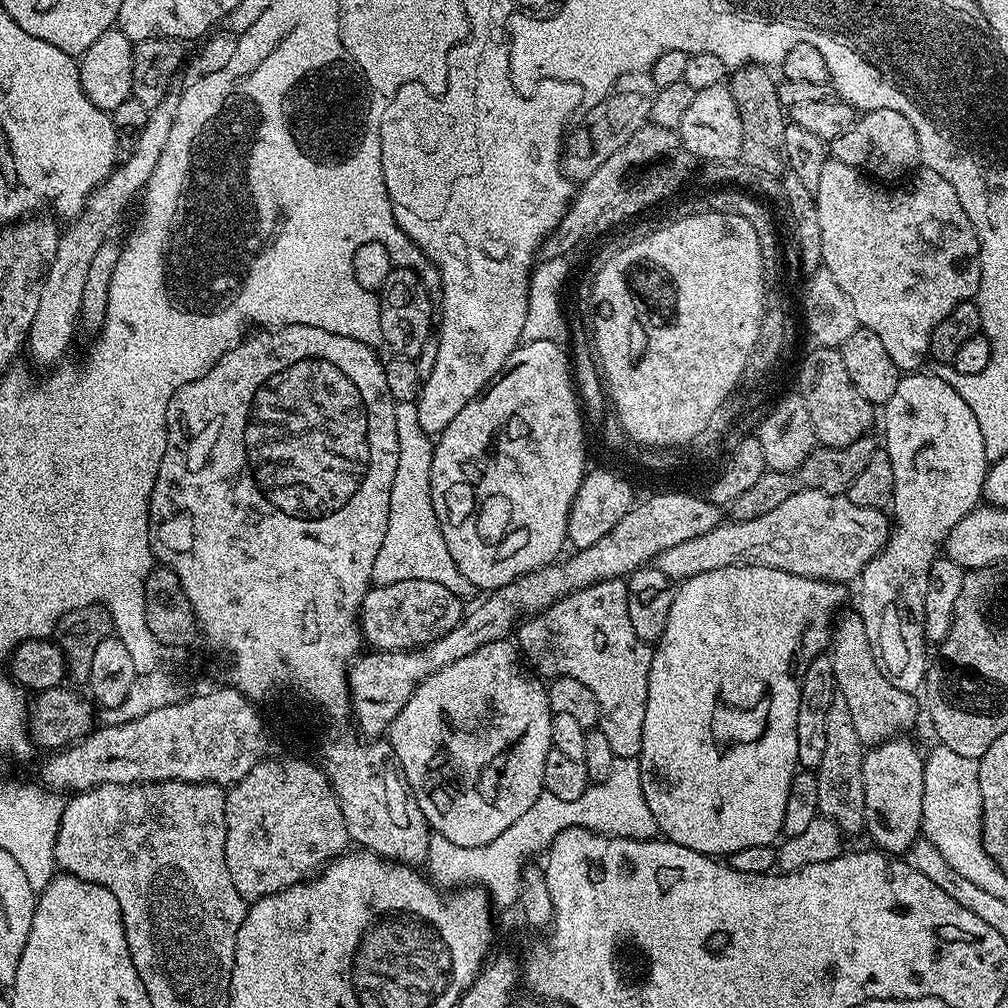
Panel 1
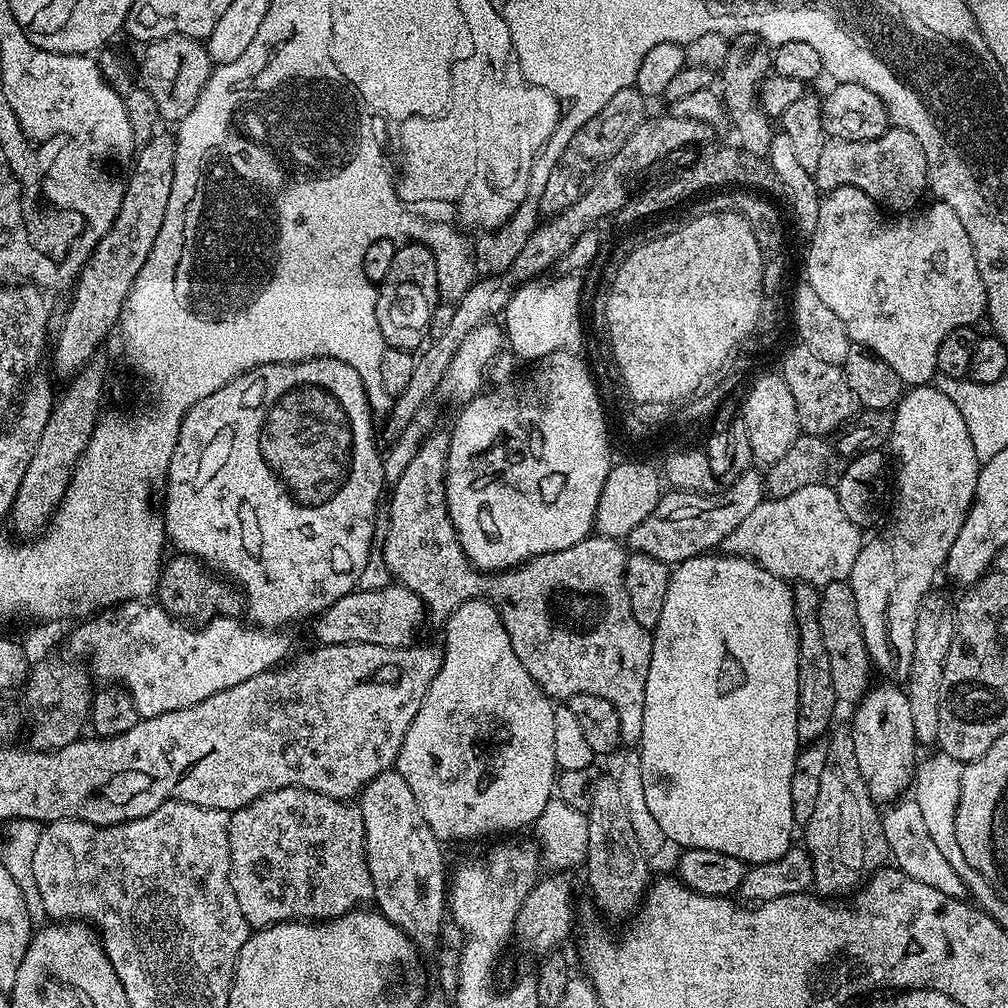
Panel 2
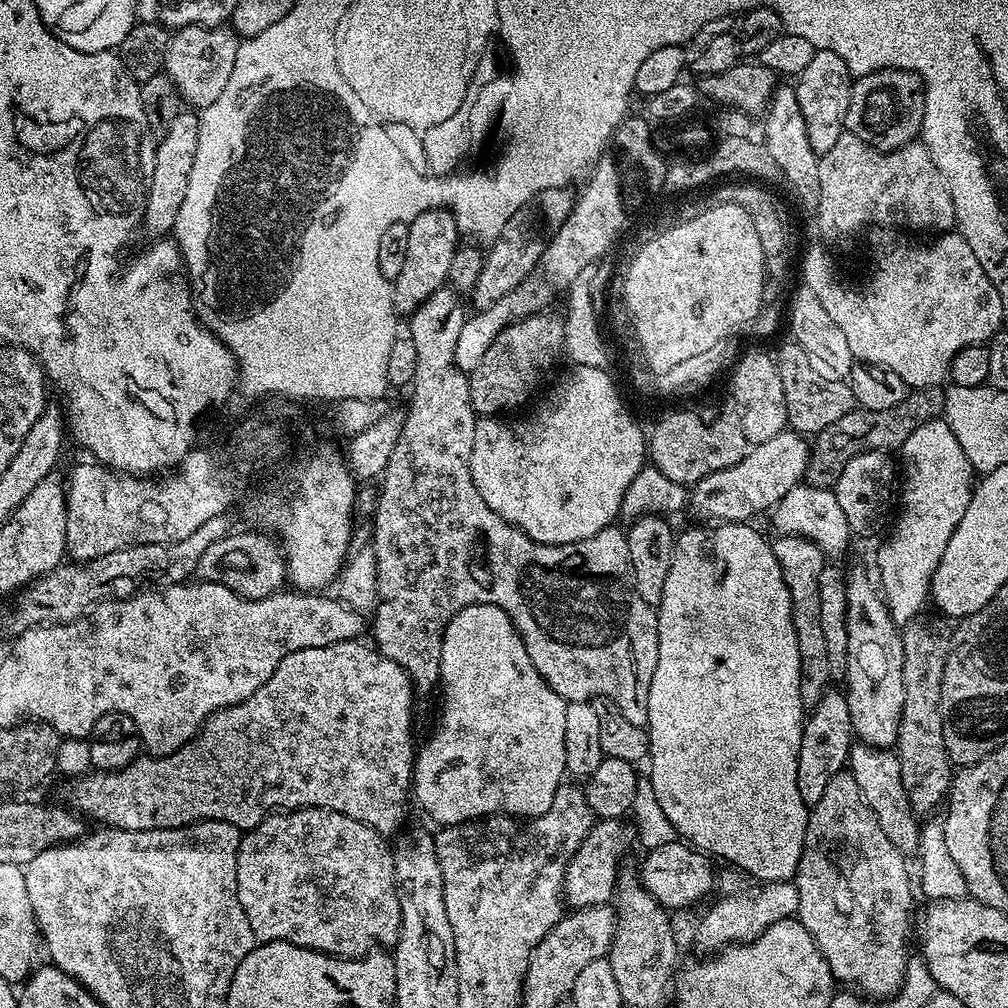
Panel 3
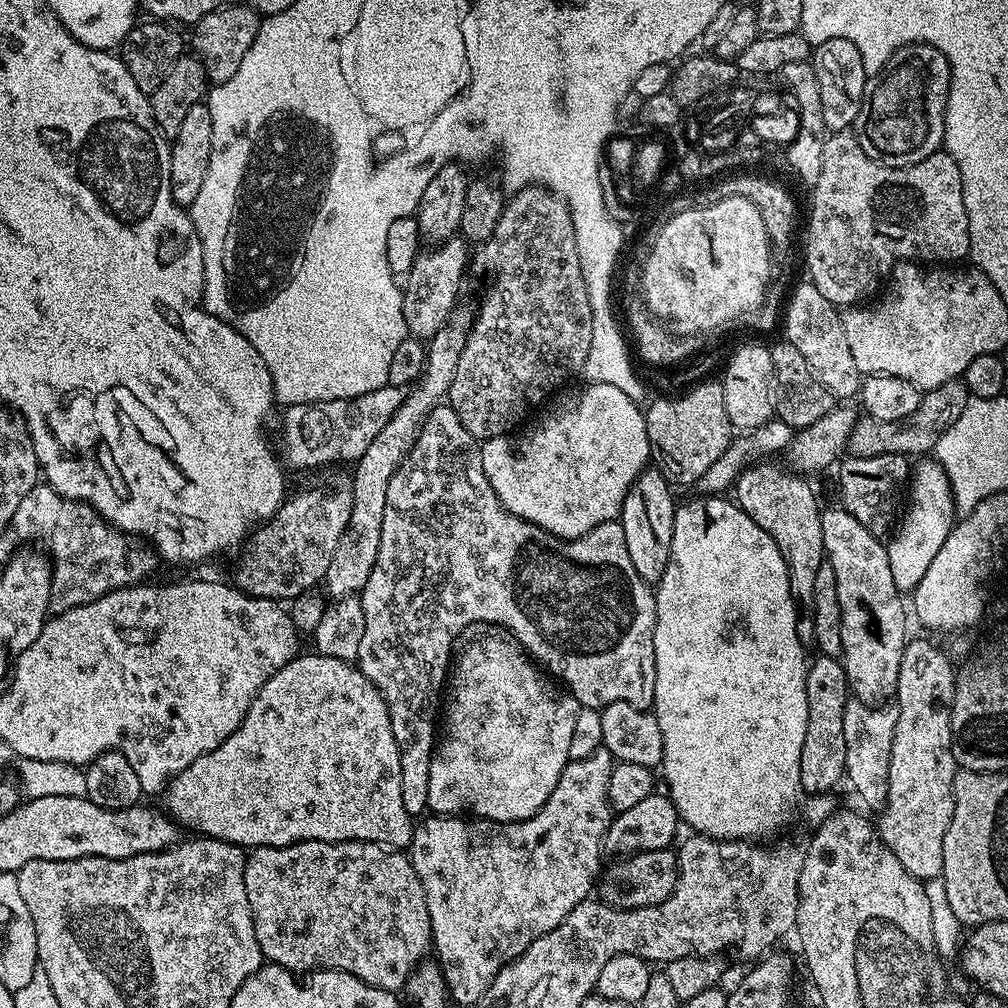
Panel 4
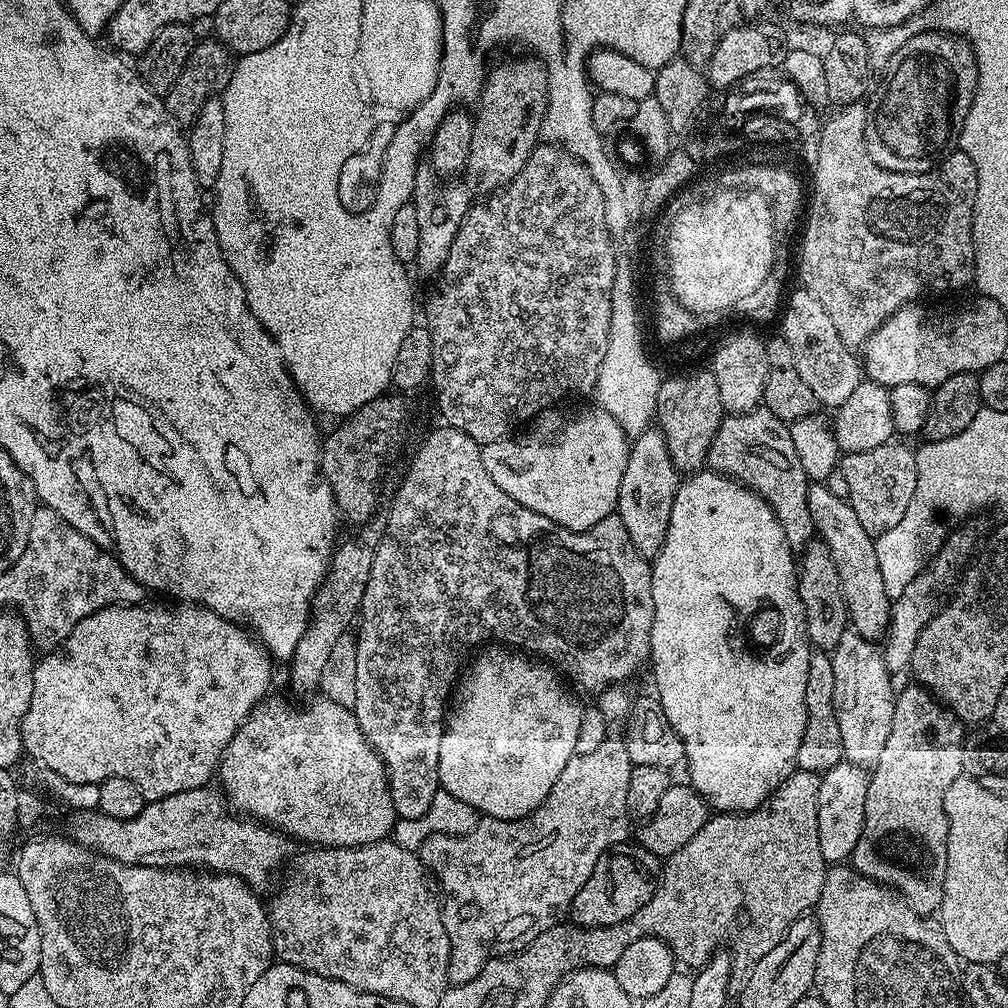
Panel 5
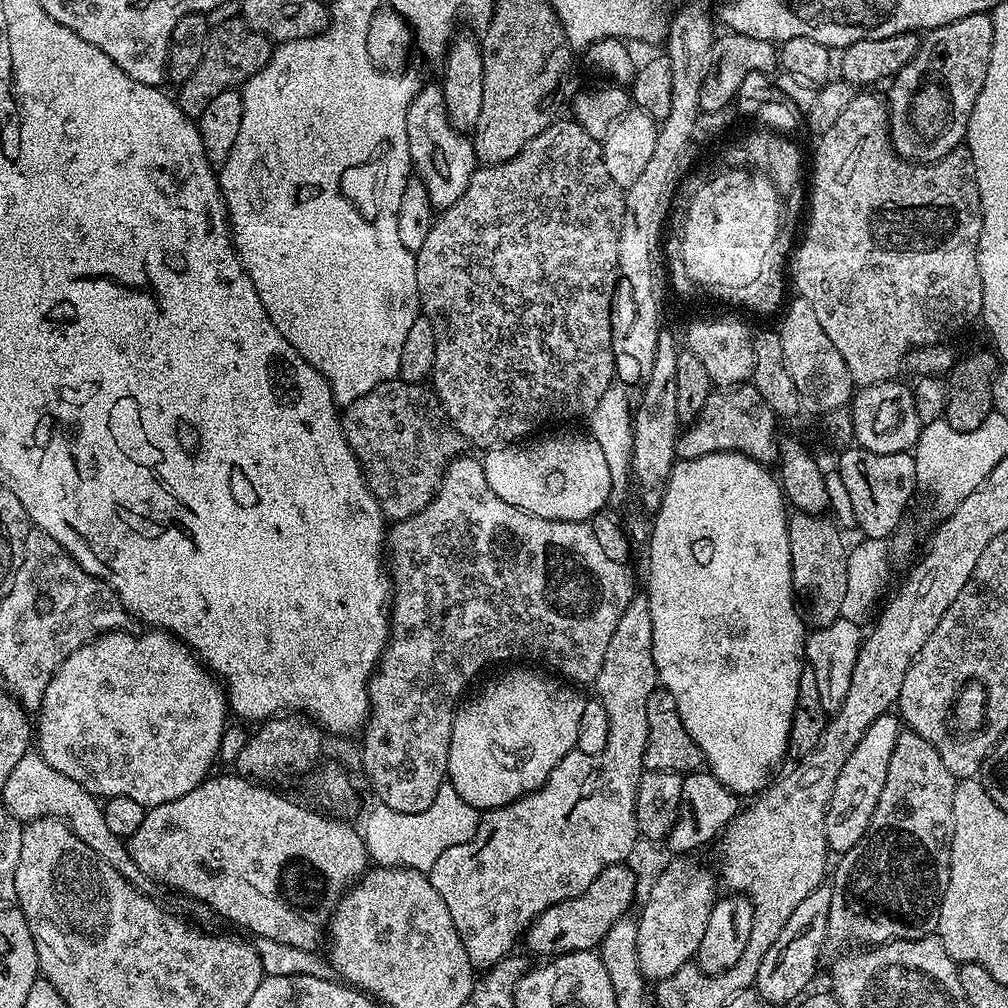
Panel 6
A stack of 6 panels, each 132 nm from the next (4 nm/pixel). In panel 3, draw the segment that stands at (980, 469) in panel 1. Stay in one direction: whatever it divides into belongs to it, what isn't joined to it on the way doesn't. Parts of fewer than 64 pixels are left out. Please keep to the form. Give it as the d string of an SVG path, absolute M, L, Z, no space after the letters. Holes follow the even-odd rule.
M943 418L928 420L922 426L918 426L918 430L914 430L914 434L906 438L906 442L898 452L899 455L904 455L903 475L904 472L908 475L905 480L903 477L902 487L898 492L899 503L901 500L904 505L901 508L899 505L894 527L887 533L888 541L876 552L877 573L875 572L875 575L878 577L878 591L884 598L884 604L893 622L897 626L903 626L921 615L923 608L920 607L924 603L926 605L929 603L934 570L938 570L938 562L942 562L942 554L946 554L950 534L958 530L958 522L962 522L962 514L966 514L966 506L970 506L974 487L974 469L970 458L966 458L966 450L958 446L958 438L954 438L954 430L950 430L948 421Z

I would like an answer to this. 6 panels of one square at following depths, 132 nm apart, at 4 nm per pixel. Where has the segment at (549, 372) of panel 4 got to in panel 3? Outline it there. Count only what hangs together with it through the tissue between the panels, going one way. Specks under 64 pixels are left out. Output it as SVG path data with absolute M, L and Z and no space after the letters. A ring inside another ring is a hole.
M543 310L532 316L522 317L505 328L494 338L486 354L483 354L478 366L468 376L468 389L470 390L470 402L472 409L481 417L508 414L511 408L520 408L532 396L532 391L540 384L540 379L552 368L556 355L564 348L564 322L558 315L551 316L551 311Z

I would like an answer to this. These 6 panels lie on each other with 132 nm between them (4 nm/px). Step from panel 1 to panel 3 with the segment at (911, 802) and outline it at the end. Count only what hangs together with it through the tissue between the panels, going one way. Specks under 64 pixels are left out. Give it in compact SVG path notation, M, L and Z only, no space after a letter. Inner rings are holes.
M864 572L847 573L846 650L848 674L846 695L855 739L871 748L891 749L900 733L904 705L904 647L901 629L893 622L873 577Z

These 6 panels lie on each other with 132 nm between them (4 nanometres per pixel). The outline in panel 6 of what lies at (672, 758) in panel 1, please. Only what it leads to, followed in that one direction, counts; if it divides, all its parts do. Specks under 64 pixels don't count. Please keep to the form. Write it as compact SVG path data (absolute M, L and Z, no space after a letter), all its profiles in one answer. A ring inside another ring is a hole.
M719 452L718 454L706 454L702 458L677 460L676 465L672 467L668 484L664 488L660 509L656 511L651 521L650 535L646 545L646 551L648 551L646 595L652 623L652 657L659 683L666 690L670 690L678 706L682 726L686 726L686 734L690 734L690 738L694 738L694 742L699 746L707 771L714 773L718 782L722 782L722 786L726 786L737 794L743 794L743 792L756 794L767 788L774 776L772 771L783 760L786 760L788 735L798 702L798 682L806 666L805 621L802 619L801 609L800 612L796 609L797 597L792 587L792 559L788 537L790 512L786 507L784 489L780 487L779 479L773 473L771 476L768 472L771 471L765 465L748 456L743 456L740 452ZM884 713L874 720L866 730L862 741L851 752L831 792L826 814L826 838L829 851L843 854L853 848L866 832L878 797L882 794L883 783L890 766L894 745L902 731L902 724L895 713Z

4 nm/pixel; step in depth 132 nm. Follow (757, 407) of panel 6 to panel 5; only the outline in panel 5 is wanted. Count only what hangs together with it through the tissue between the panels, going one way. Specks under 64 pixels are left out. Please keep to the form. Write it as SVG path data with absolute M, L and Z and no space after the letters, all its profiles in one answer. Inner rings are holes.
M763 406L749 412L733 412L725 415L718 426L714 438L708 447L707 467L719 476L729 476L739 484L746 485L751 492L757 492L774 510L778 518L778 526L786 533L786 542L794 550L802 550L816 536L814 518L810 518L810 506L806 503L809 479L806 470L802 470L802 462L798 462L798 450L794 450L794 442L790 438L788 424L782 418L770 414Z

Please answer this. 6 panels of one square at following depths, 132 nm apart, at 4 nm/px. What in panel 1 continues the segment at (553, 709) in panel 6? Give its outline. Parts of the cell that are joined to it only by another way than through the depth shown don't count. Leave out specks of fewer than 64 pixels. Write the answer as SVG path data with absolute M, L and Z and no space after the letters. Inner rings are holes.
M507 639L490 642L474 650L474 654L466 654L466 658L458 658L458 662L450 662L433 676L427 676L416 687L414 694L410 694L406 706L398 710L398 718L394 718L394 722L388 725L386 739L392 746L392 755L402 773L402 779L411 799L415 807L416 804L420 807L419 815L428 823L432 832L442 834L442 838L450 838L454 846L486 846L486 842L494 842L494 838L498 838L498 834L502 834L505 830L510 830L510 826L514 826L514 822L518 822L518 818L522 818L522 814L526 814L526 810L530 810L530 806L534 806L534 802L538 802L538 798L545 791L542 770L546 770L546 754L553 748L550 722L554 713L548 701L547 687L539 679L531 680L524 673L525 665L518 655L517 645L508 643L512 642Z

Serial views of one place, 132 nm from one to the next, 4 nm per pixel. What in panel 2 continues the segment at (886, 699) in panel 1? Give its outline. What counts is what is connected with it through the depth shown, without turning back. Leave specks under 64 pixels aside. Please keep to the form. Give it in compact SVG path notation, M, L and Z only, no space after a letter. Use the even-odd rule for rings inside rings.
M835 580L820 588L818 619L822 625L822 639L826 655L830 658L830 675L834 681L837 701L855 705L870 687L868 672L873 671L872 660L866 650L866 638L862 634L862 622L858 622L858 602L854 602L854 590L848 580Z

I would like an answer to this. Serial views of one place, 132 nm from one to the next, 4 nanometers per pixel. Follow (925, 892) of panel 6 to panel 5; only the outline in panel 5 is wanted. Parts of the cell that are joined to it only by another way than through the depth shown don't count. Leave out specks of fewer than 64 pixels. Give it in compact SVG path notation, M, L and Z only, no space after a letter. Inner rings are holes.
M915 682L899 689L895 698L890 735L868 777L865 824L850 864L860 875L899 893L912 911L931 917L940 907L946 882L944 799L950 782L964 772L966 728L927 688Z

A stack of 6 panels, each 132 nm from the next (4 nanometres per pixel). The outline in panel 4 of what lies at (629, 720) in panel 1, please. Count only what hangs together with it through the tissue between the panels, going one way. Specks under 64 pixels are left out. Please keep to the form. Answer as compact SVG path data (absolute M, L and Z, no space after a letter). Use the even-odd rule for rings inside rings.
M460 234L450 237L449 240L439 241L439 243L437 243L435 246L429 248L432 248L429 250L429 252L428 249L421 251L420 255L417 256L416 261L414 262L414 266L411 268L410 271L408 271L408 275L406 277L406 283L408 283L408 285L406 283L403 285L402 306L400 307L400 315L402 317L402 322L404 325L406 325L406 327L408 327L408 336L417 340L423 340L425 342L431 340L432 335L434 335L438 331L438 329L440 329L441 326L448 323L448 315L451 314L451 312L455 309L458 303L458 297L456 297L456 295L458 295L460 292L460 282L464 278L464 268L466 272L466 267L469 265L470 262L470 252L468 256L468 249L470 249L469 245L466 243L465 239ZM447 406L436 408L428 415L410 454L404 459L402 466L398 466L394 478L390 478L390 487L386 490L386 514L382 517L382 542L378 542L378 558L374 562L374 570L370 570L366 586L358 595L362 602L362 614L366 618L366 630L362 630L362 643L358 645L356 660L360 672L370 678L388 707L394 742L398 742L398 758L402 762L402 803L406 805L406 814L414 818L423 817L429 811L430 762L438 739L438 713L442 708L442 693L446 688L446 677L454 656L452 640L459 641L473 626L499 626L508 629L537 665L543 666L553 677L560 676L556 677L559 683L583 707L599 710L610 702L630 702L630 706L648 710L654 705L656 593L646 581L638 578L638 570L634 570L634 562L630 562L630 550L626 550L626 534L622 526L616 520L611 520L599 524L594 530L578 538L564 540L510 514L500 505L498 494L494 494L494 486L490 486L486 478L486 470L482 470L480 444L470 434L470 430L466 430L466 426L458 422L458 414L454 414L454 410Z

